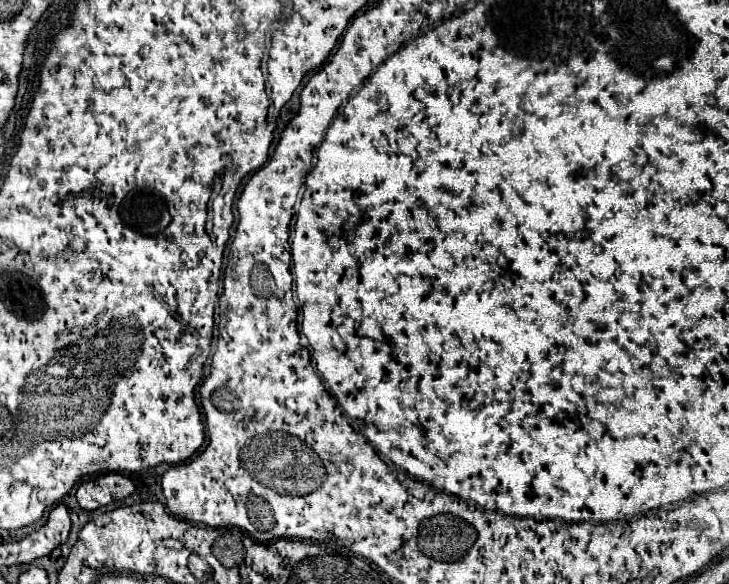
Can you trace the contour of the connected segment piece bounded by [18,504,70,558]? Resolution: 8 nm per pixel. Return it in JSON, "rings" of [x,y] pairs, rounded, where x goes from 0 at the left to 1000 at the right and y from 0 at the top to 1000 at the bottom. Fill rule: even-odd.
{"rings":[[[80,863],[69,873],[69,884],[66,884],[66,894],[60,897],[60,904],[47,911],[36,925],[27,925],[25,932],[49,932],[49,945],[44,949],[44,955],[55,955],[55,952],[69,949],[85,928],[91,928],[93,911],[96,911],[93,870],[88,863]]]}

